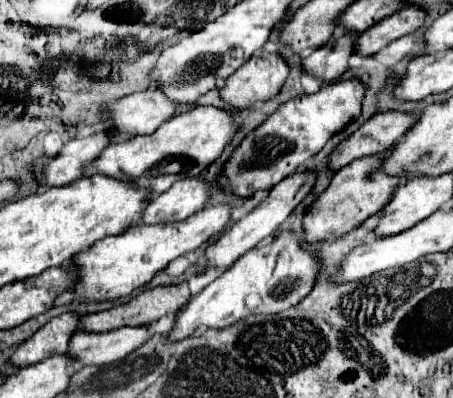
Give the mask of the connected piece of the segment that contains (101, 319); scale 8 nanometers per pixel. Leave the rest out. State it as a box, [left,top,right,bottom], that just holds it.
[77,282,191,332]

